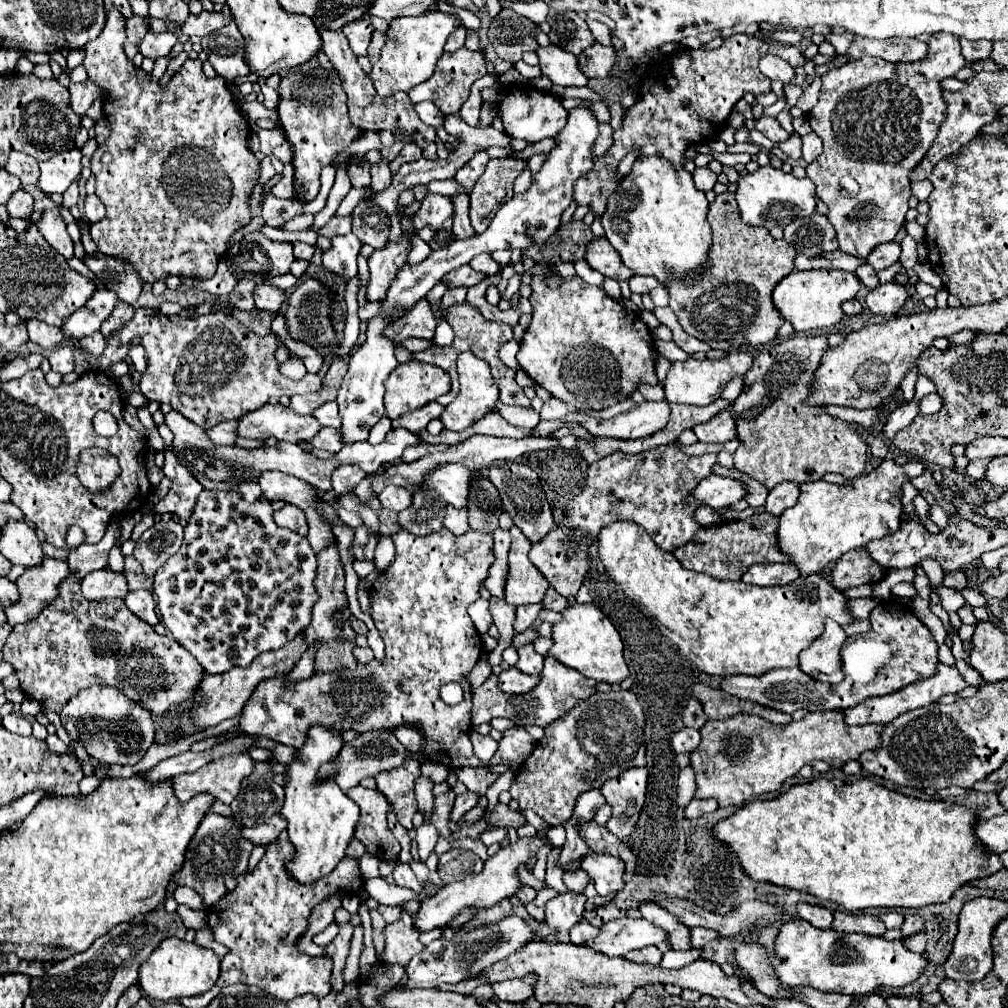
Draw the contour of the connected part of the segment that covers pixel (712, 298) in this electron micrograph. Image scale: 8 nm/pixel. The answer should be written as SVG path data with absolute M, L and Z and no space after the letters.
M733 192L717 194L709 204L707 222L713 232L709 262L701 272L669 284L669 308L687 334L707 342L711 348L731 350L743 344L771 342L783 324L781 314L773 308L771 292L781 278L791 274L795 248L785 240L775 240L765 228L741 222Z

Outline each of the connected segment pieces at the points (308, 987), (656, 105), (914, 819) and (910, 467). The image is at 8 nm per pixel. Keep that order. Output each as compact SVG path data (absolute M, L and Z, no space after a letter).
M289 840L269 844L257 868L237 878L237 888L221 898L211 910L207 908L207 914L215 918L215 922L209 922L215 932L215 940L229 948L227 956L221 958L219 986L235 982L255 984L277 1000L289 1000L309 992L317 998L325 998L331 992L331 960L311 958L299 952L297 938L307 930L313 906L329 898L329 894L337 890L345 890L347 894L359 892L363 886L359 862L345 856L333 874L321 878L321 882L301 886L285 872L289 858L293 858L293 844Z
M735 34L731 38L727 38L721 48L717 50L681 50L679 54L669 56L663 64L655 66L655 70L671 70L671 74L677 78L677 88L667 88L661 78L657 78L657 74L649 74L649 78L643 82L641 86L641 100L637 104L633 104L623 120L623 126L613 134L615 144L611 146L611 150L605 156L597 156L595 158L595 166L589 174L585 174L583 178L577 180L575 184L575 202L587 204L591 206L591 212L597 214L597 218L601 218L601 214L607 208L607 198L613 194L613 184L621 182L621 178L617 178L617 164L623 160L623 156L627 152L631 152L633 148L641 148L641 154L645 156L663 156L669 162L673 162L673 166L683 166L683 154L691 144L709 144L715 138L719 138L717 134L727 126L727 116L731 114L733 106L737 104L737 100L745 94L745 92L753 92L753 94L763 94L771 90L771 80L767 76L763 76L757 70L757 62L761 56L765 54L775 54L785 58L791 66L803 66L805 64L805 56L799 52L799 48L795 46L785 46L785 44L777 44L777 42L761 42L755 36L745 36L745 34Z
M817 778L791 786L773 800L755 800L743 806L713 826L713 840L723 842L737 854L741 870L749 878L837 902L849 912L897 906L919 908L947 902L963 884L1003 868L999 856L979 844L973 834L973 824L975 812L959 804L909 798L871 780L859 780L853 786L835 786L831 780Z
M883 460L873 472L847 484L829 484L825 480L803 482L797 504L779 516L777 534L781 552L801 570L801 576L807 576L821 572L849 550L863 548L871 540L897 532L901 524L901 486L917 478L917 470L923 470L923 466L915 460L903 466Z

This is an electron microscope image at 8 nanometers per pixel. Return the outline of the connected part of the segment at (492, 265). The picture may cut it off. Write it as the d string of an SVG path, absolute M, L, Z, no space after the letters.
M479 254L477 258L473 258L469 262L469 266L475 270L475 272L483 272L487 276L493 276L493 274L499 274L499 264L489 256L489 254Z

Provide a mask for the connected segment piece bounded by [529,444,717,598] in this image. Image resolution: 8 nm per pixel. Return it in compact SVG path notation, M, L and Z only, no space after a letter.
M675 444L659 446L641 454L613 452L611 456L593 462L587 468L585 488L565 504L563 518L555 522L555 528L541 538L541 542L531 546L529 560L561 596L569 598L579 592L591 568L591 562L587 560L589 546L599 536L601 528L611 522L637 522L647 534L651 534L661 550L677 550L701 528L693 518L695 510L701 508L701 502L689 498L689 494L697 482L711 476L711 466L715 462L715 454L687 456Z

